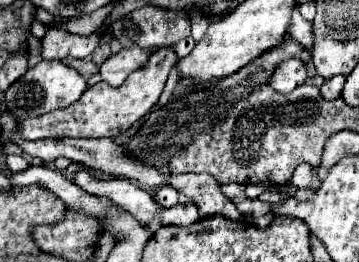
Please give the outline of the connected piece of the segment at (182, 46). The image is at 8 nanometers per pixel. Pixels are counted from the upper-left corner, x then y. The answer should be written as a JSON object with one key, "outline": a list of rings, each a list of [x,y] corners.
{"outline":[[[189,36],[186,39],[180,40],[172,46],[173,50],[178,56],[178,59],[181,59],[187,56],[195,46],[195,40]]]}

